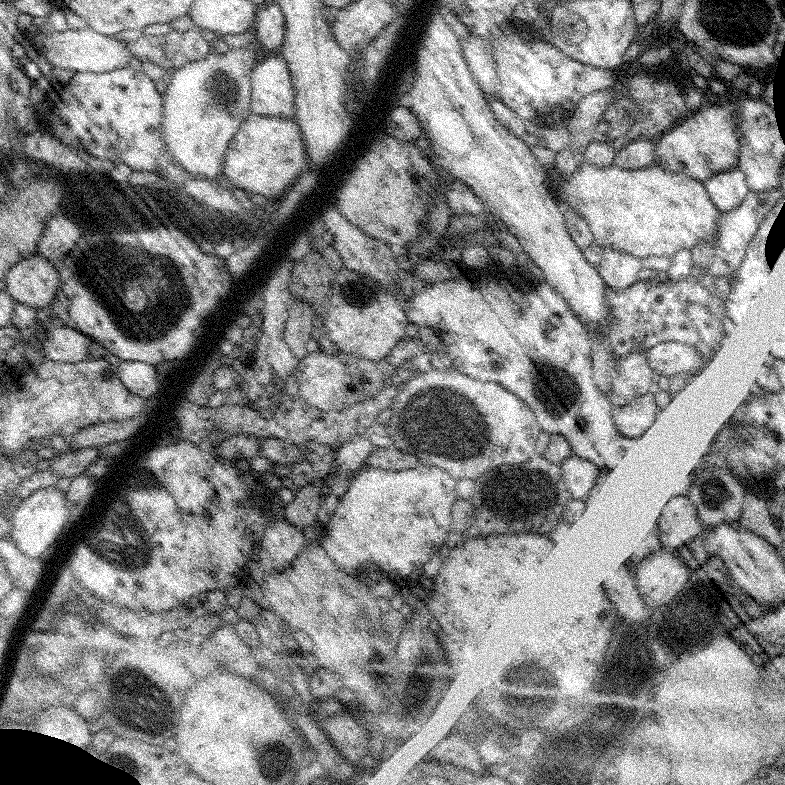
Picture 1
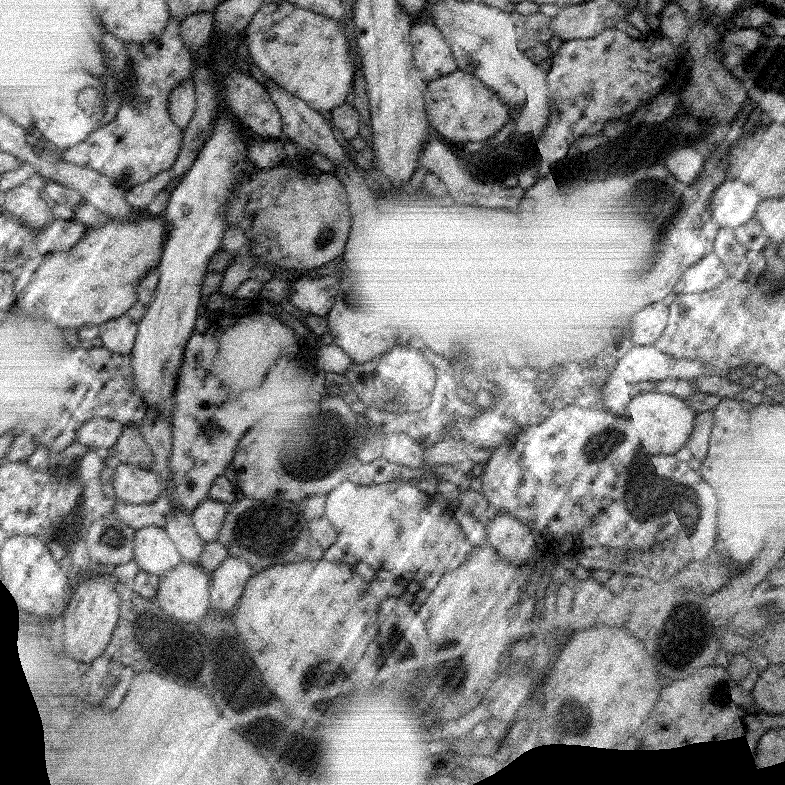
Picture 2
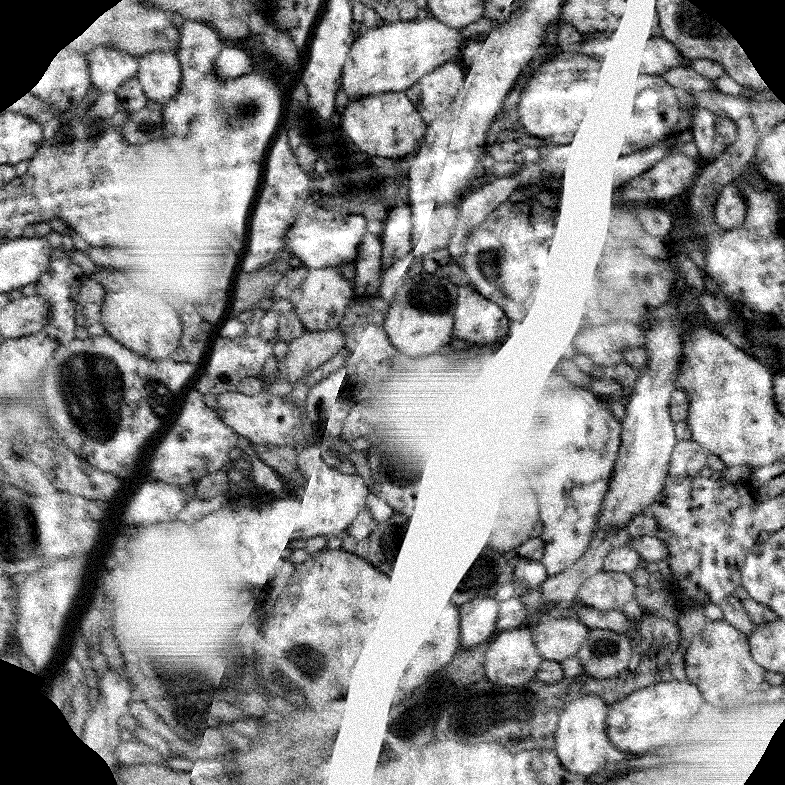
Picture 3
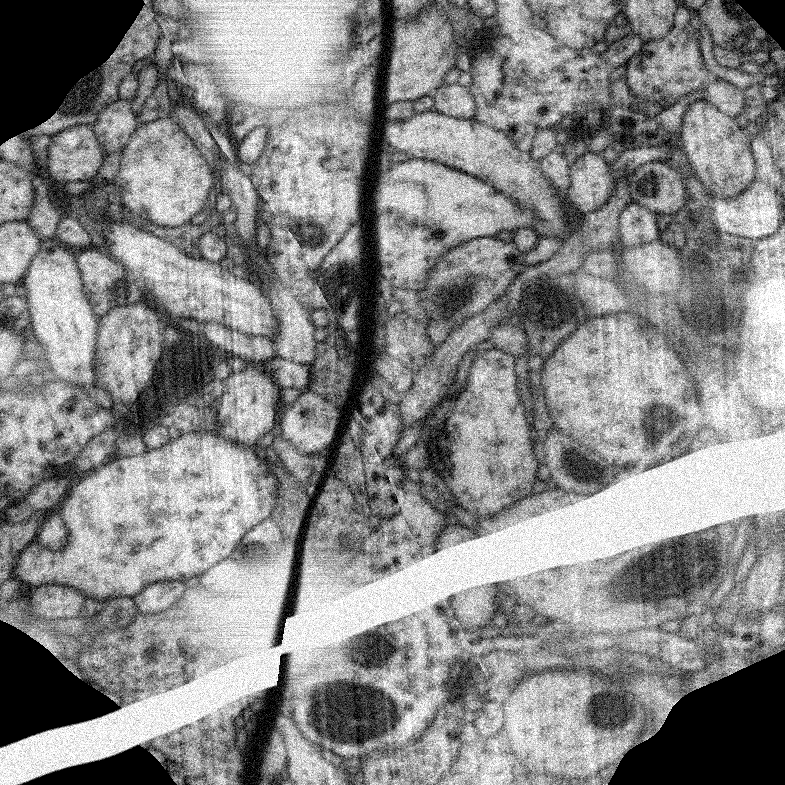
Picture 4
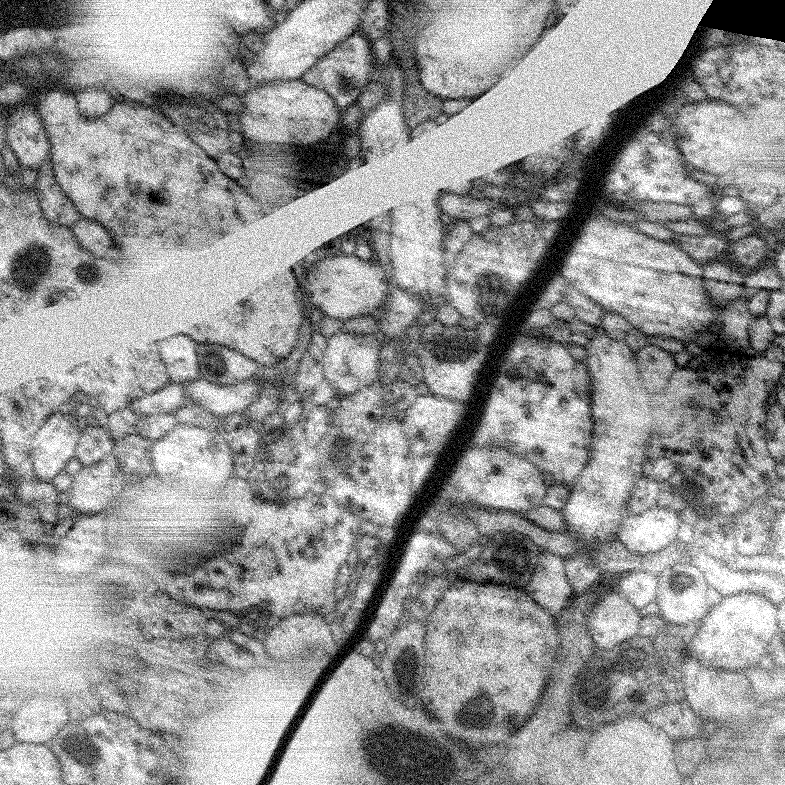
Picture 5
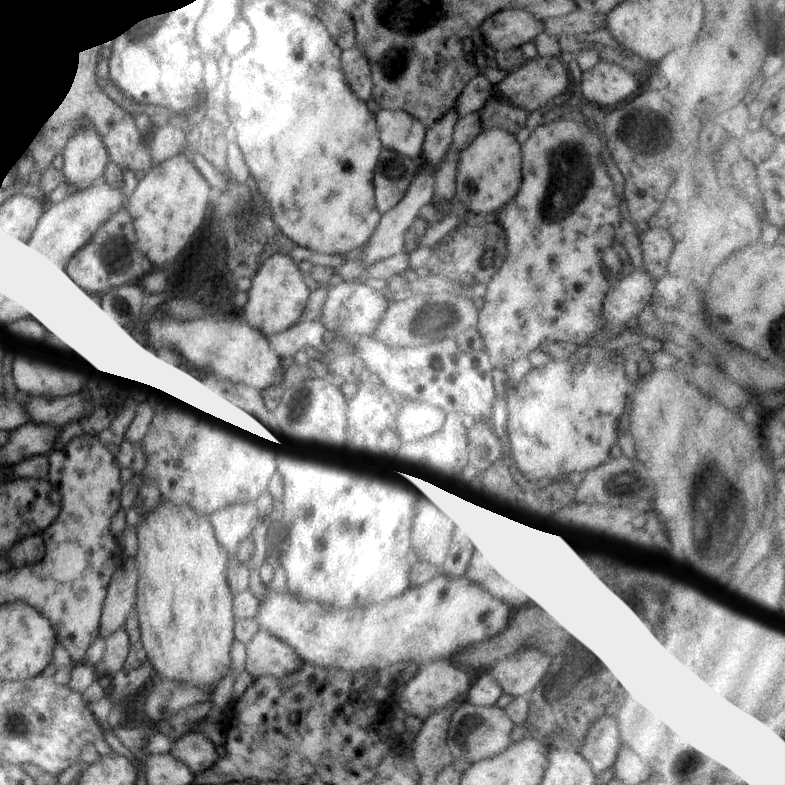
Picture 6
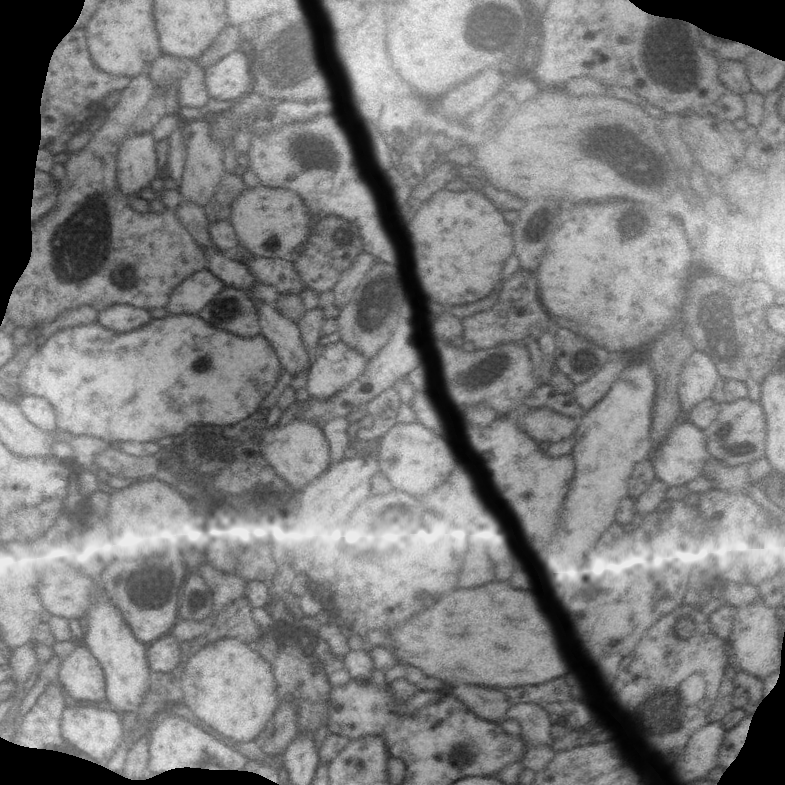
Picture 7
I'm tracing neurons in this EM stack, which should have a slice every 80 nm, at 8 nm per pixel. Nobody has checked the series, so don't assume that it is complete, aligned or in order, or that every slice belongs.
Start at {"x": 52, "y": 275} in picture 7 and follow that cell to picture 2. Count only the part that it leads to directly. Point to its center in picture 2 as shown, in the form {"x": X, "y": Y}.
{"x": 757, "y": 320}

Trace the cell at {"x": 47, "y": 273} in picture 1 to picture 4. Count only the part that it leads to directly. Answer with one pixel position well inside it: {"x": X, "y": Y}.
{"x": 52, "y": 601}

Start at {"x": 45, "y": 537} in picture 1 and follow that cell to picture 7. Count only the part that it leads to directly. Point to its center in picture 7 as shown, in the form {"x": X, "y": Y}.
{"x": 136, "y": 166}

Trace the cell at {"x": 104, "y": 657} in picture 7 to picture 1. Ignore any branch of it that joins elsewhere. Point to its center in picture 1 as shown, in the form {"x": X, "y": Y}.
{"x": 205, "y": 102}

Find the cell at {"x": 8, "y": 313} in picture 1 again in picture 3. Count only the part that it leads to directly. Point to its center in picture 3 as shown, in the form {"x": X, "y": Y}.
{"x": 110, "y": 66}

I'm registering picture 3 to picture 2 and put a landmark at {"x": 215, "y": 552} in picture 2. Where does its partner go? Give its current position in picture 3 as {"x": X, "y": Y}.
{"x": 502, "y": 611}

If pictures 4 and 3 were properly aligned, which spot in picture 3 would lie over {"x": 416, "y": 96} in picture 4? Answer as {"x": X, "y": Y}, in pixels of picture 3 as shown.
{"x": 691, "y": 423}

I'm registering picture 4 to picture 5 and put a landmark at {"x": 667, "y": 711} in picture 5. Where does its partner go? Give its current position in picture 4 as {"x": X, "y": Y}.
{"x": 758, "y": 266}

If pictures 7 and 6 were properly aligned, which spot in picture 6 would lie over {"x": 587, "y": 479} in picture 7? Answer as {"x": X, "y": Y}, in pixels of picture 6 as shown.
{"x": 387, "y": 620}

